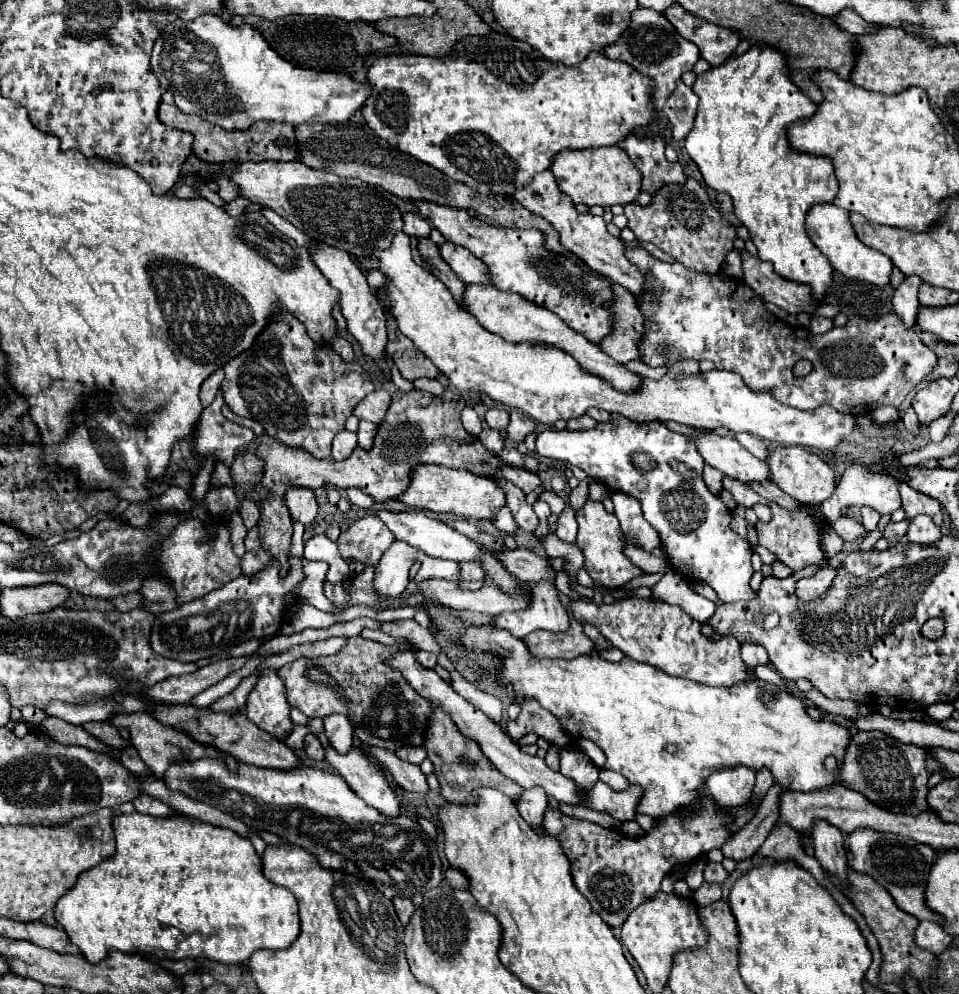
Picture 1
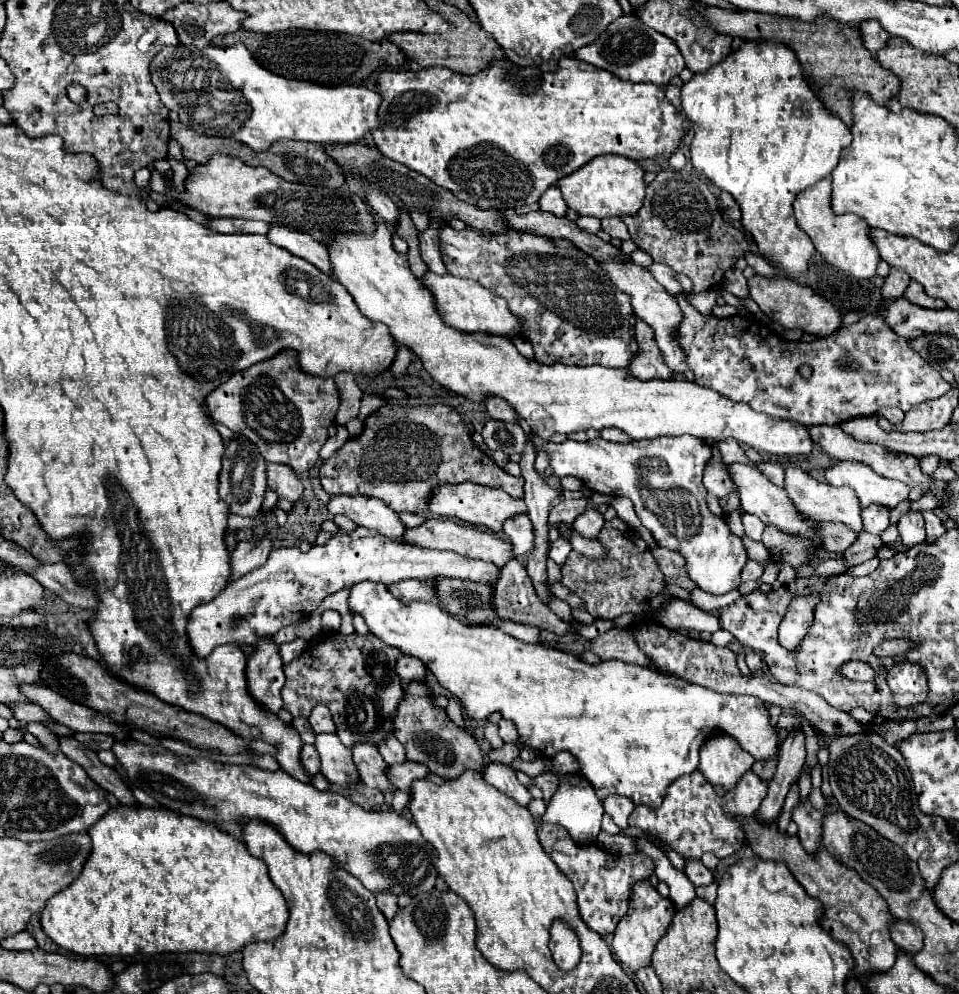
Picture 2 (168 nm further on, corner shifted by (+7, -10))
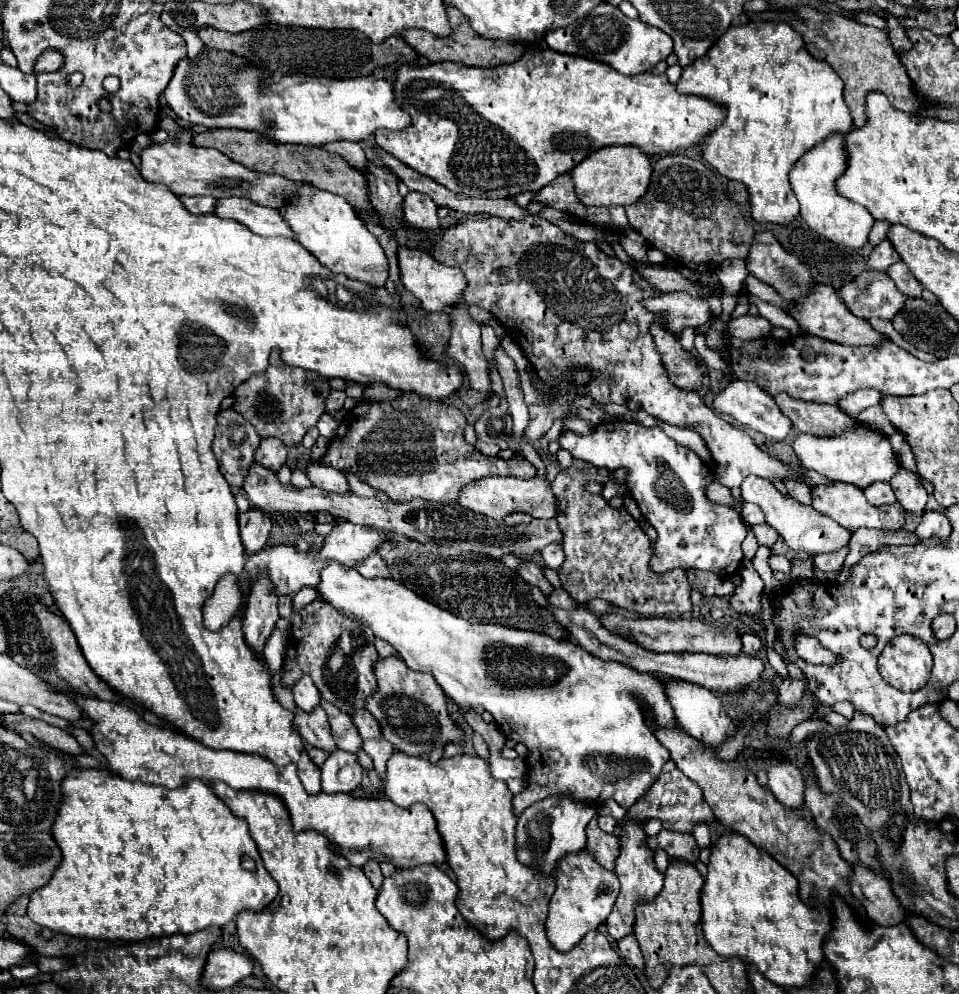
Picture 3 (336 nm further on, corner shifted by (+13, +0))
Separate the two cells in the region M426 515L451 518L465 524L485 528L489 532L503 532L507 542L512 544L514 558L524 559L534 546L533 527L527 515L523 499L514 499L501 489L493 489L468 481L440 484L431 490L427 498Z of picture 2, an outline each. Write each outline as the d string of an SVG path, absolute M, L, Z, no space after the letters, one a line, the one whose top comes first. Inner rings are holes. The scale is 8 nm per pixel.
M468 481L440 484L431 490L427 498L426 515L439 518L451 518L465 524L485 528L489 532L498 533L503 529L503 523L509 517L521 513L527 514L527 507L523 499L514 499L501 489L493 489Z
M527 514L513 515L503 523L507 542L512 544L514 558L524 559L534 546L533 527Z

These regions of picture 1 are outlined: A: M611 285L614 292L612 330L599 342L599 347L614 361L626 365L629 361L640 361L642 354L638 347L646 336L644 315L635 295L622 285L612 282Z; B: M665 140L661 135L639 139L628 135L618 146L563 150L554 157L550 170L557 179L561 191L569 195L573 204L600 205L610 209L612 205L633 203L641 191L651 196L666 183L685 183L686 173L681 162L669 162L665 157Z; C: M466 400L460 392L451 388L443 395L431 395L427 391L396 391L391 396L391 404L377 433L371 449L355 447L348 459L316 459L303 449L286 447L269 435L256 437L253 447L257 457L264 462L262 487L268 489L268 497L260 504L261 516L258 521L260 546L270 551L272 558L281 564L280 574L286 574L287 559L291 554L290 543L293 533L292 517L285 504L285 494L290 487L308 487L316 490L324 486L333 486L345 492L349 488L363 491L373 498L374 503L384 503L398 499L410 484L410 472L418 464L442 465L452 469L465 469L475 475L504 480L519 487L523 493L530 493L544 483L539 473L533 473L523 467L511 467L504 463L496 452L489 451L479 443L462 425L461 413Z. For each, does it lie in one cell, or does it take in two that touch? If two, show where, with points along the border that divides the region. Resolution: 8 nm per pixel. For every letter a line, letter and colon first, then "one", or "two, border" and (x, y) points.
A: one
B: two, border (617, 146), (634, 162), (641, 174), (642, 190)
C: one

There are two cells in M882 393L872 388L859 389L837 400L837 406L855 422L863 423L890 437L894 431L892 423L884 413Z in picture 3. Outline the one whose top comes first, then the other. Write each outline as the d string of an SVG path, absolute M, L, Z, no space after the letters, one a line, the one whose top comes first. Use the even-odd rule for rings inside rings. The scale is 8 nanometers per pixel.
M872 388L859 389L848 395L843 395L837 400L837 406L844 411L845 415L851 417L854 421L858 418L858 414L873 407L882 400L882 393Z
M881 402L859 413L855 422L863 423L871 429L878 430L880 434L886 437L890 437L894 431L892 423L884 413L883 403Z

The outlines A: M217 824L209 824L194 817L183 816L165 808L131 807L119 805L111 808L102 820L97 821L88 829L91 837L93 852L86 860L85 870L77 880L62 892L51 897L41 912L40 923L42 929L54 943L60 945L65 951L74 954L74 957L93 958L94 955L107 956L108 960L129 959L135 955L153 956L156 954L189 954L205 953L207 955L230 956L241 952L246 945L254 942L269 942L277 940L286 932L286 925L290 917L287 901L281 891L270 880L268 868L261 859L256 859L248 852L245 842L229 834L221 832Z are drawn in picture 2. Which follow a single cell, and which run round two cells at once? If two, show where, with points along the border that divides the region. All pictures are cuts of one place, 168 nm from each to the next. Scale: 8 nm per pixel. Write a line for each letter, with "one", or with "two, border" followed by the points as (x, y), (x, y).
A: one

